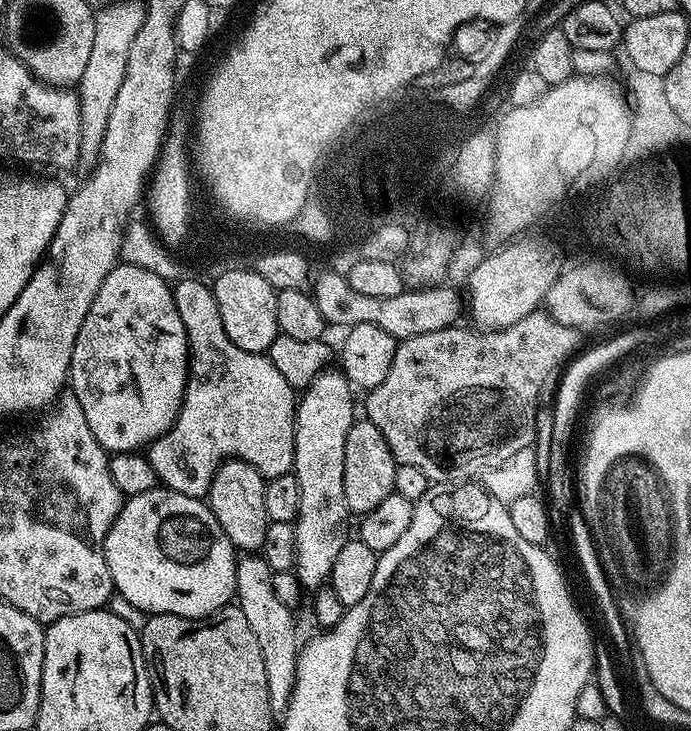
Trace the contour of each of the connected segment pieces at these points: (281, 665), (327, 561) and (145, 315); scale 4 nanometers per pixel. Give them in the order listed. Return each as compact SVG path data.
M244 554L234 564L234 600L246 614L246 622L258 638L258 648L262 650L262 662L266 662L266 686L270 690L273 709L288 707L292 687L296 681L296 663L300 657L302 640L296 637L296 620L293 609L278 600L272 583L272 567L265 562L263 555Z
M325 370L303 389L296 405L296 453L292 467L302 490L302 506L296 526L295 573L304 590L325 587L332 575L338 550L350 539L346 502L346 436L357 419L358 404L352 401L354 385L343 371Z
M123 262L117 263L116 267L110 270L110 274L102 282L102 286L82 322L82 330L78 330L70 369L70 391L78 398L78 402L82 406L82 414L86 414L86 422L90 422L90 430L94 434L94 438L98 438L98 442L104 447L104 451L109 454L147 449L158 437L172 429L172 424L180 413L187 385L188 339L186 338L186 330L182 326L182 318L178 318L178 306L172 297L169 281L158 278L158 274L154 274L150 270L142 270L142 266Z

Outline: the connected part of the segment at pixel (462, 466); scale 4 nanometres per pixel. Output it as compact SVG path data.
M544 310L526 314L526 318L514 322L514 326L496 332L460 327L430 330L430 334L399 341L394 362L390 362L390 374L367 393L368 401L362 404L363 411L364 408L368 411L365 412L367 419L382 430L382 438L386 438L397 464L422 470L429 482L440 486L463 481L468 468L507 440L520 440L516 441L519 447L532 448L540 391L551 378L552 371L563 369L569 357L581 347L579 331L562 326Z

